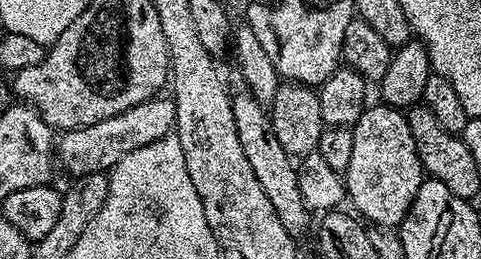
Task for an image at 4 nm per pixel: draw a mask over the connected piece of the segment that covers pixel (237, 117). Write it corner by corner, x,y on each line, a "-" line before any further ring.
251,96
233,97
234,128
238,128
238,140
242,143
242,153
250,163
254,176
258,176
258,184
262,184
262,192
266,192
270,204
274,204
274,212
278,212
278,220
286,227
286,232
297,240
303,240
308,234
308,225
313,225
314,218
308,206
302,200
302,191
298,189
297,163
288,157
286,148
278,144
278,136
274,136
269,111
265,103
254,100

